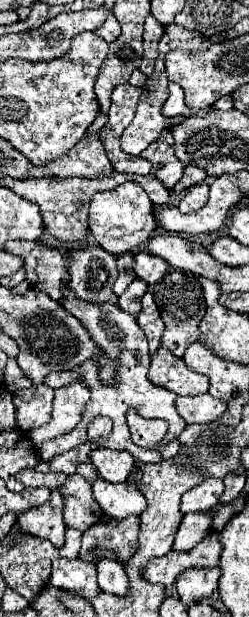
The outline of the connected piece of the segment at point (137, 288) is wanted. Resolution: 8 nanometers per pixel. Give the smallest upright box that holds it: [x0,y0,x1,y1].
[119,279,147,315]

